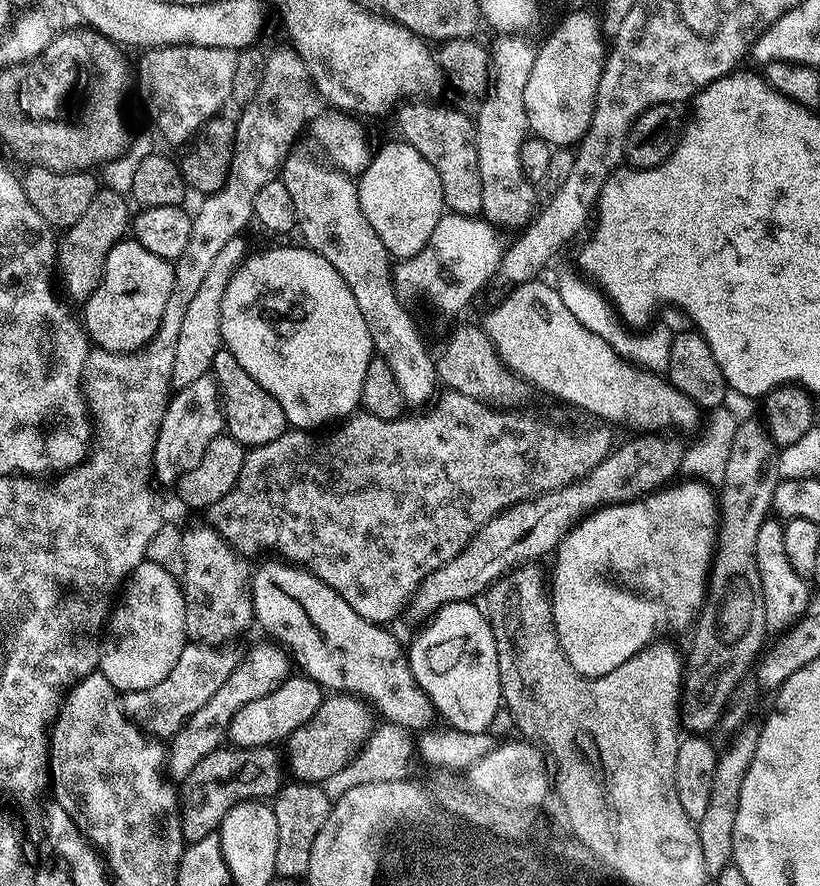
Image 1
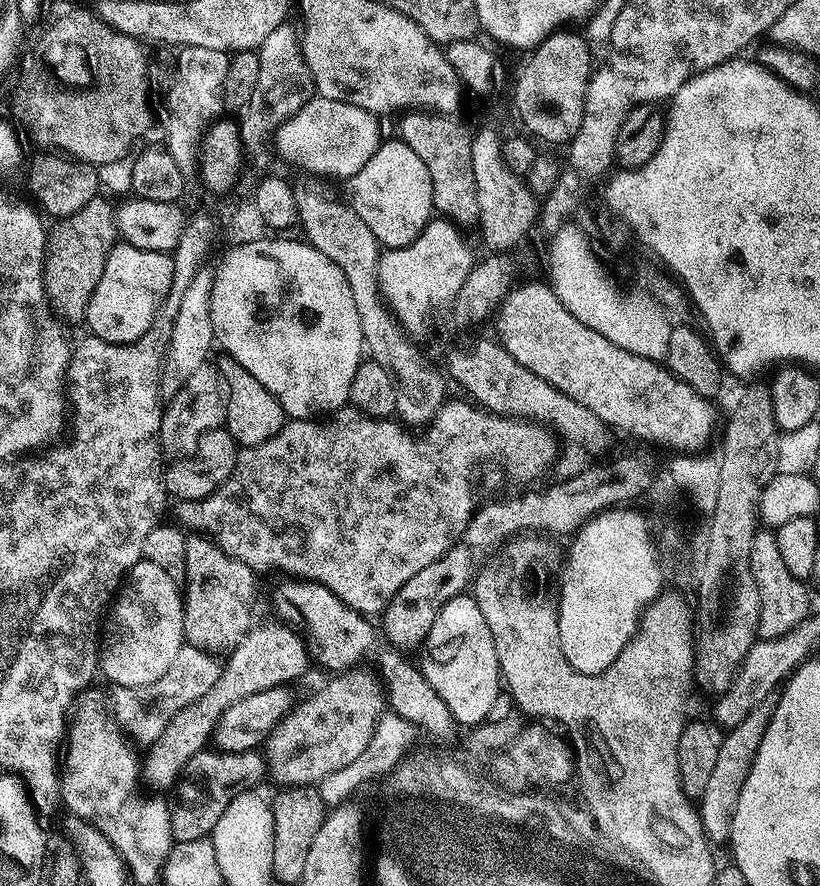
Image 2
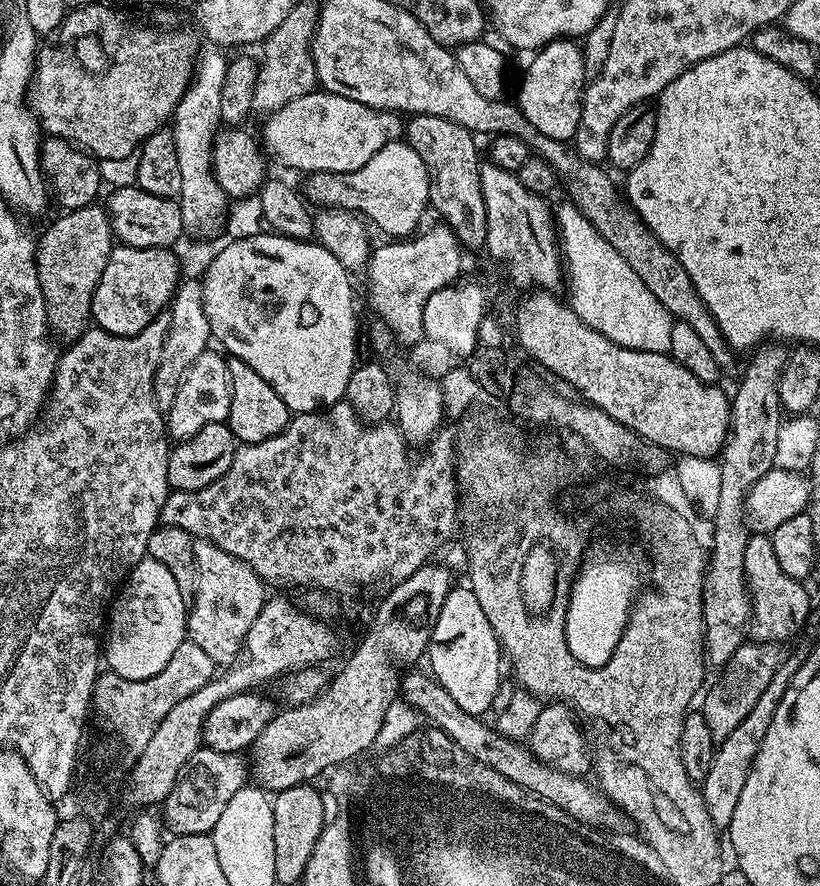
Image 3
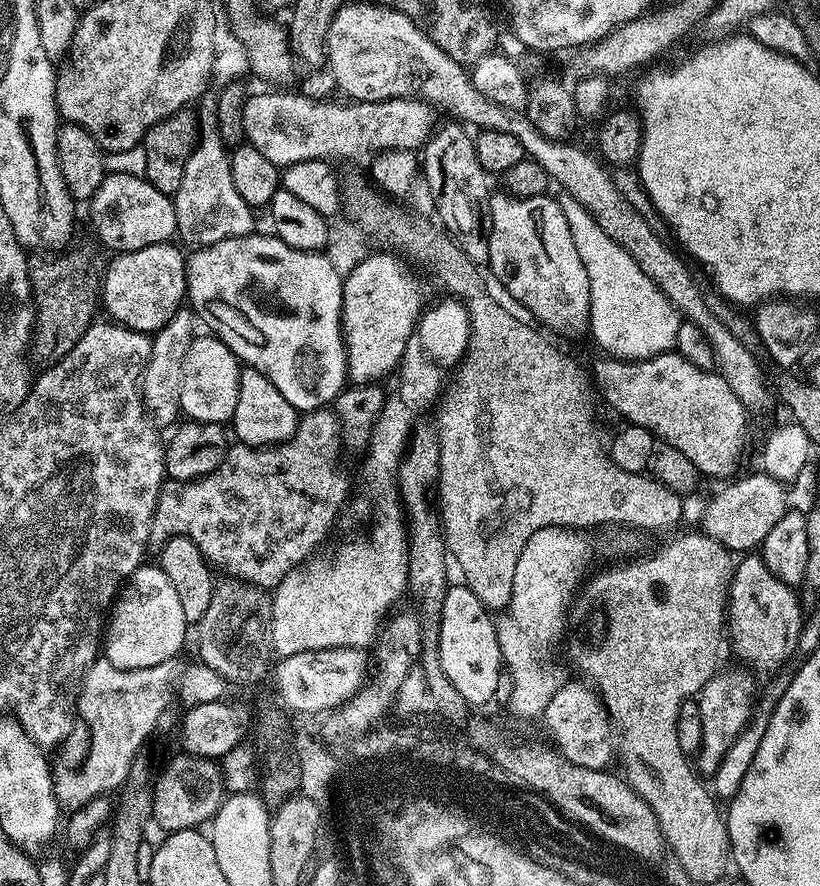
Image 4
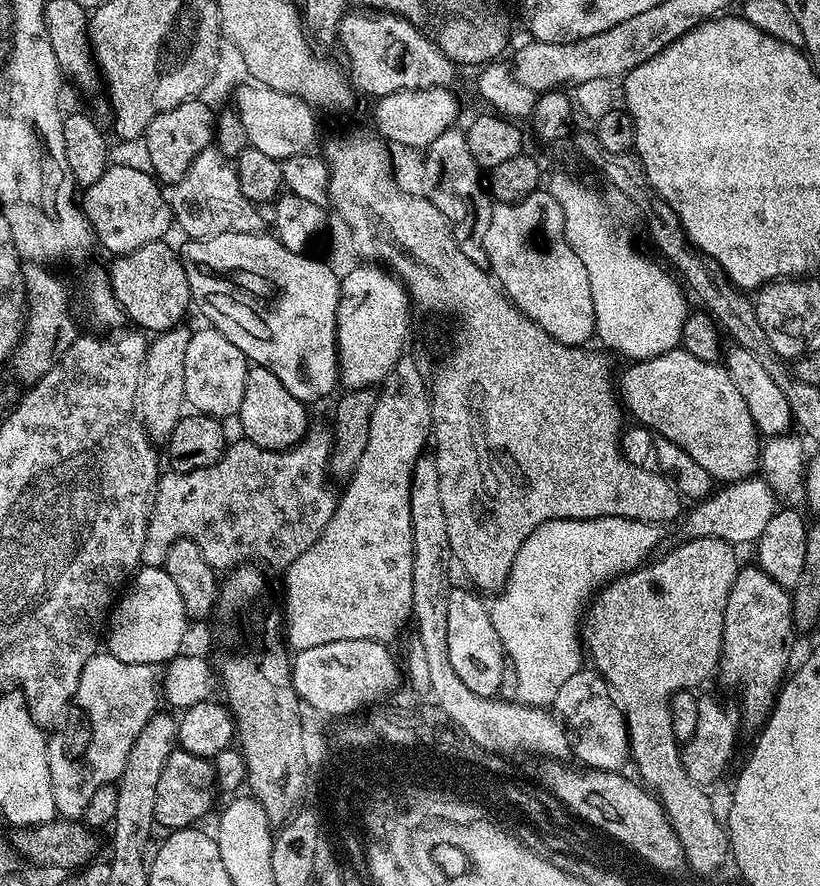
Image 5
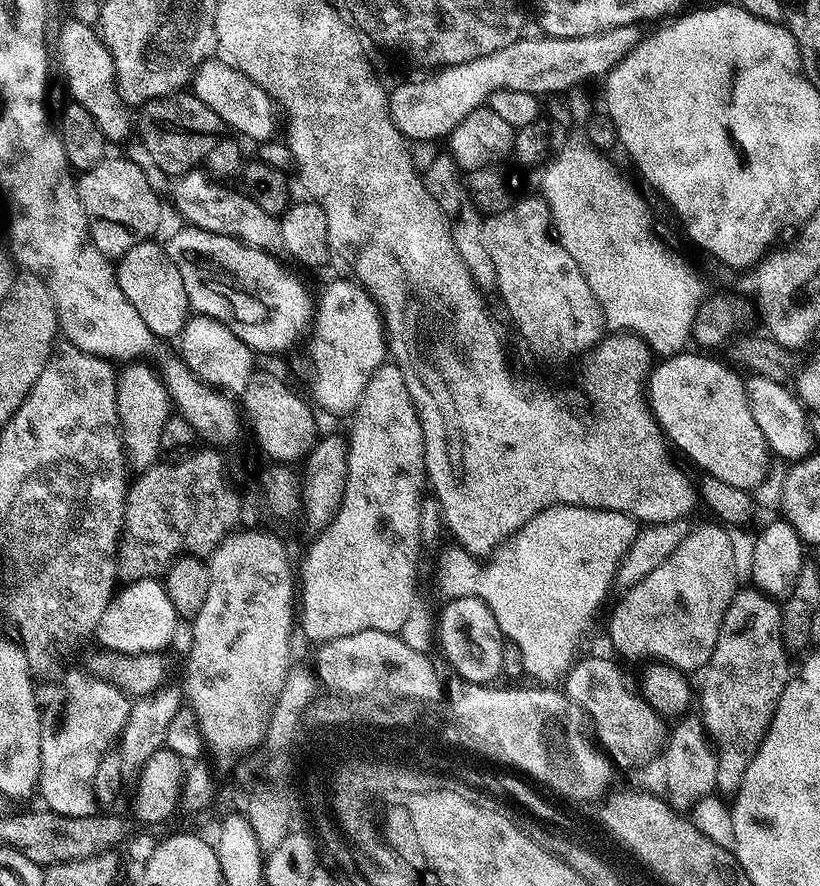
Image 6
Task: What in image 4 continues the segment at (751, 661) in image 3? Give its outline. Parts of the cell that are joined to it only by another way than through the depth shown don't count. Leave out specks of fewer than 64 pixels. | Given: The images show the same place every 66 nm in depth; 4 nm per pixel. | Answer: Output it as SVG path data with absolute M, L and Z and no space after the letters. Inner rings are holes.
M721 667L706 682L706 686L700 692L698 703L702 714L702 746L698 753L698 768L701 773L712 774L718 770L722 758L738 738L739 732L747 726L751 718L752 709L756 704L758 695L757 673L751 667L742 668Z

